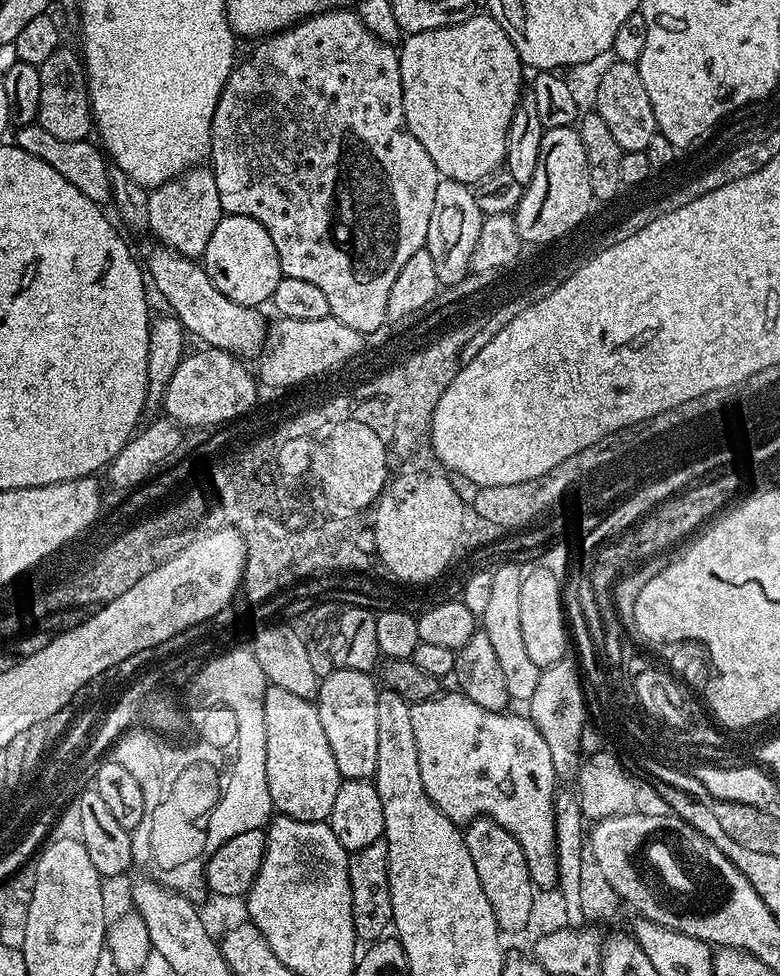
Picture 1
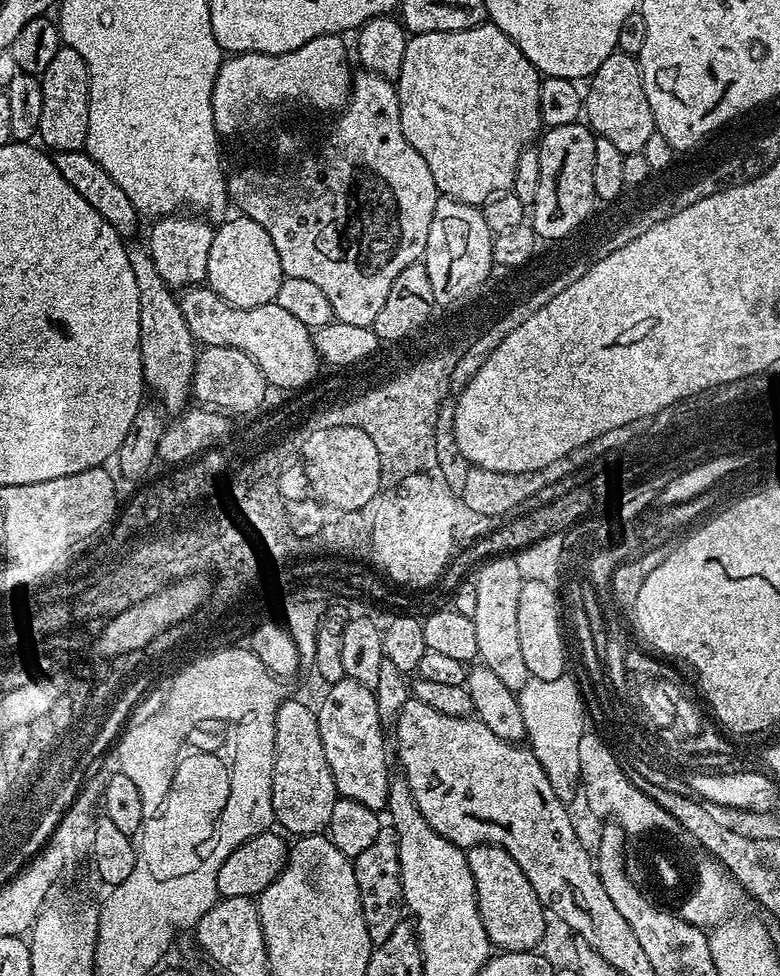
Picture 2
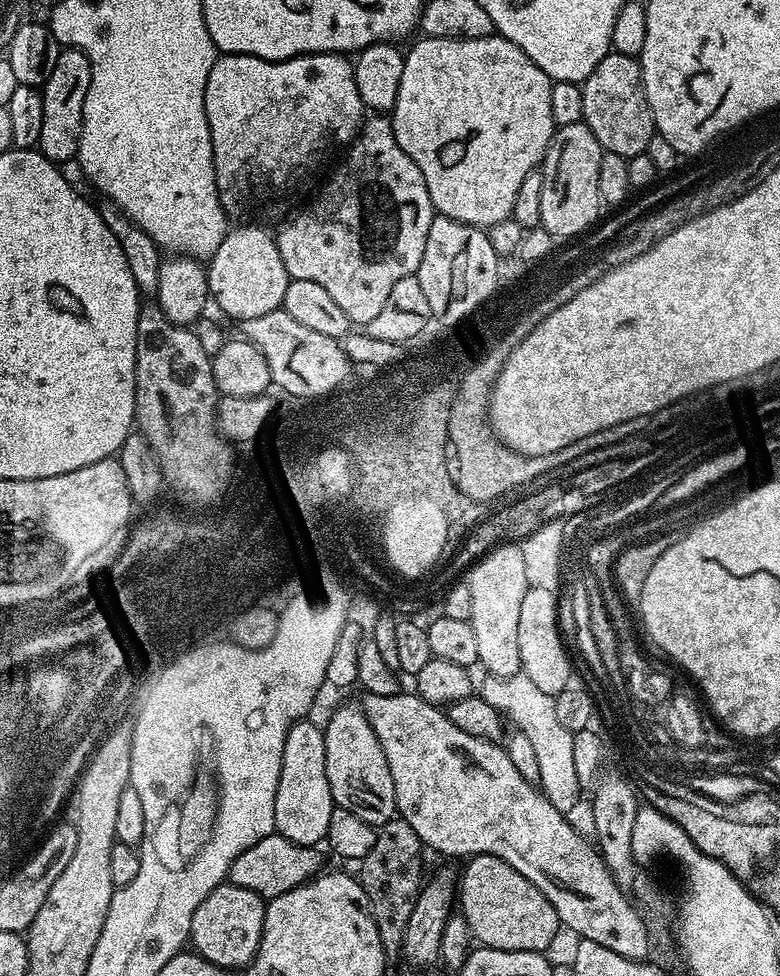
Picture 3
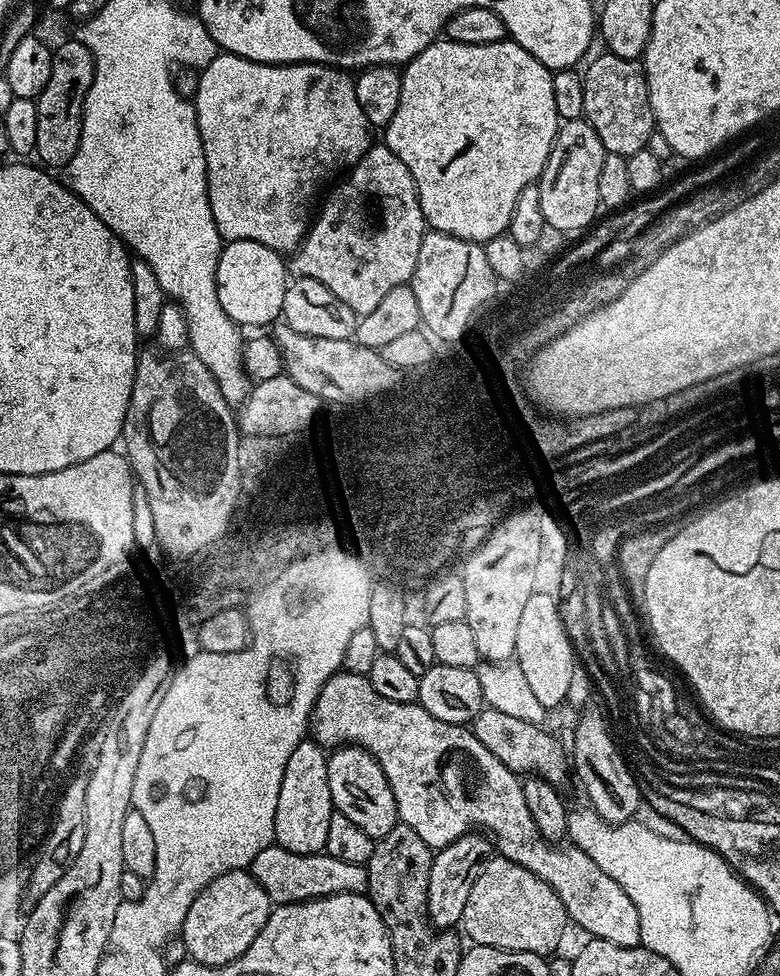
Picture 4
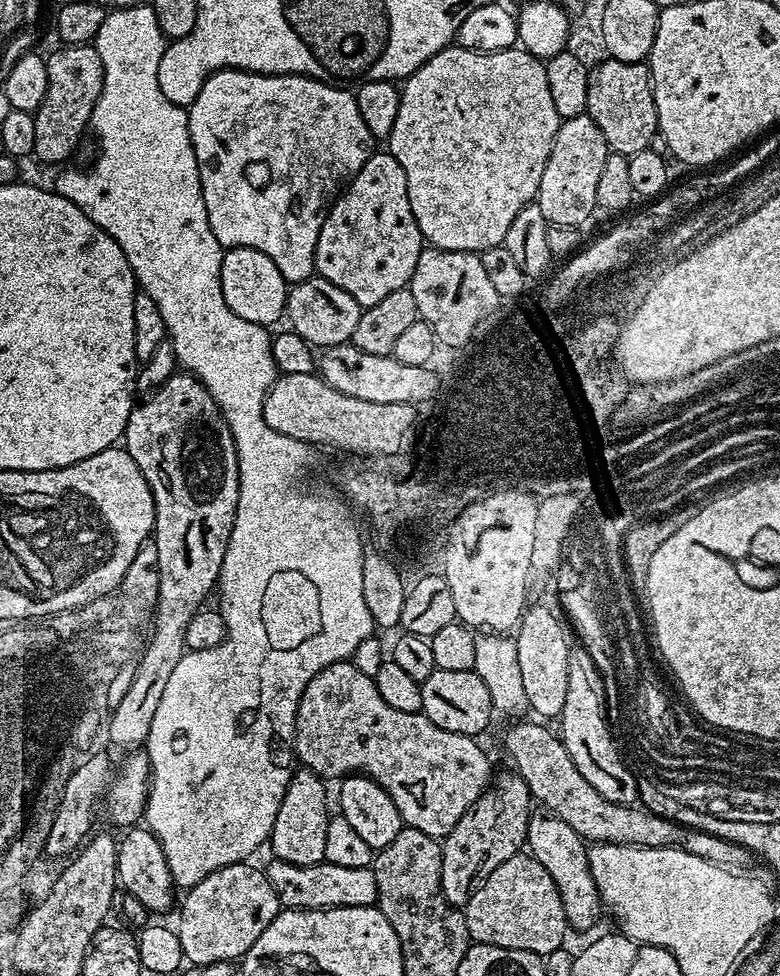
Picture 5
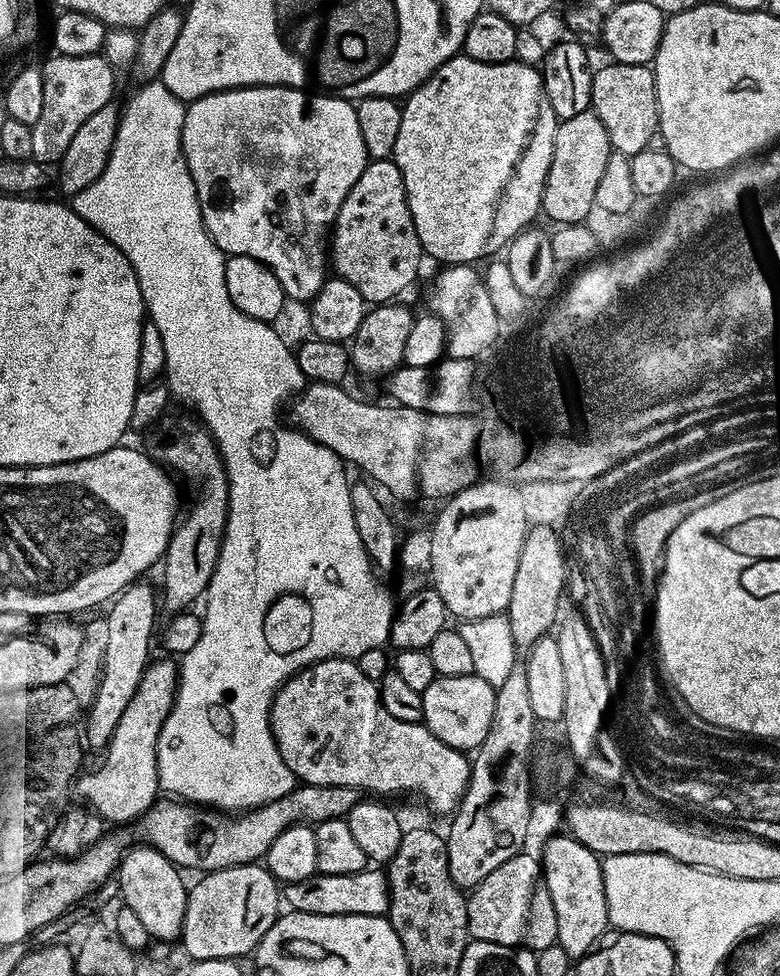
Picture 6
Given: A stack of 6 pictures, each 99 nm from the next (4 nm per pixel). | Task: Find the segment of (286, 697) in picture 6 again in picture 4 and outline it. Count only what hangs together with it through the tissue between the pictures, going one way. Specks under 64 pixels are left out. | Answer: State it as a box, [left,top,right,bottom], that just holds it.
[310,671,642,947]

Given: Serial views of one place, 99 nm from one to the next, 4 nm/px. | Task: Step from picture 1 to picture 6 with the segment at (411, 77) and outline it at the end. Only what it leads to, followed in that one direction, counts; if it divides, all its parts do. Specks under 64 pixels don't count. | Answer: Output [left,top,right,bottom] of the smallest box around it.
[391,54,558,265]

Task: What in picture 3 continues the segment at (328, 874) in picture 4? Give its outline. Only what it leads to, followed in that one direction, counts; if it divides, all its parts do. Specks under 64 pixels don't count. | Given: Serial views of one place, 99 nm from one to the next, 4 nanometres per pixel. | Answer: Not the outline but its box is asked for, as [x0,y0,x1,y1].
[227,834,325,898]

